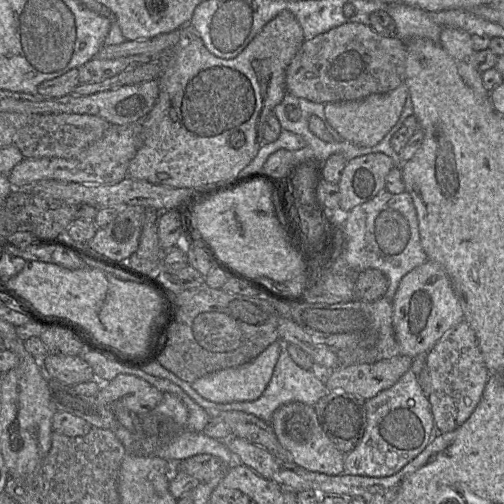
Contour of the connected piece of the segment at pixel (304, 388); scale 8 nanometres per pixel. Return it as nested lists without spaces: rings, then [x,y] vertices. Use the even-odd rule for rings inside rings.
[[[283,348],[281,351],[276,365],[273,370],[271,379],[265,388],[262,395],[253,401],[243,401],[243,402],[229,402],[229,403],[216,403],[209,401],[202,396],[200,396],[188,382],[185,382],[178,378],[175,374],[164,368],[160,363],[154,361],[146,365],[143,369],[144,372],[167,379],[172,383],[179,386],[194,402],[199,406],[204,408],[210,414],[219,413],[222,411],[242,411],[245,413],[252,414],[257,418],[270,422],[273,413],[280,406],[290,403],[290,402],[301,402],[307,405],[314,406],[326,393],[327,389],[324,383],[323,372],[313,369],[303,369],[299,367],[289,356],[287,351]]]

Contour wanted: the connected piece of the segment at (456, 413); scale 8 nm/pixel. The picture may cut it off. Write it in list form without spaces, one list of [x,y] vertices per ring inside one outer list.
[[[466,321],[448,330],[428,352],[426,367],[430,377],[428,400],[438,433],[461,426],[479,403],[489,378],[475,332]]]

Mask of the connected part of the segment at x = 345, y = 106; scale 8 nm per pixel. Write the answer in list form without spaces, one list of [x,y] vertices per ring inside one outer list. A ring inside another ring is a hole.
[[[402,83],[390,92],[372,94],[362,100],[330,102],[325,104],[325,117],[344,140],[357,146],[372,147],[377,145],[397,123],[408,94],[408,86]]]

